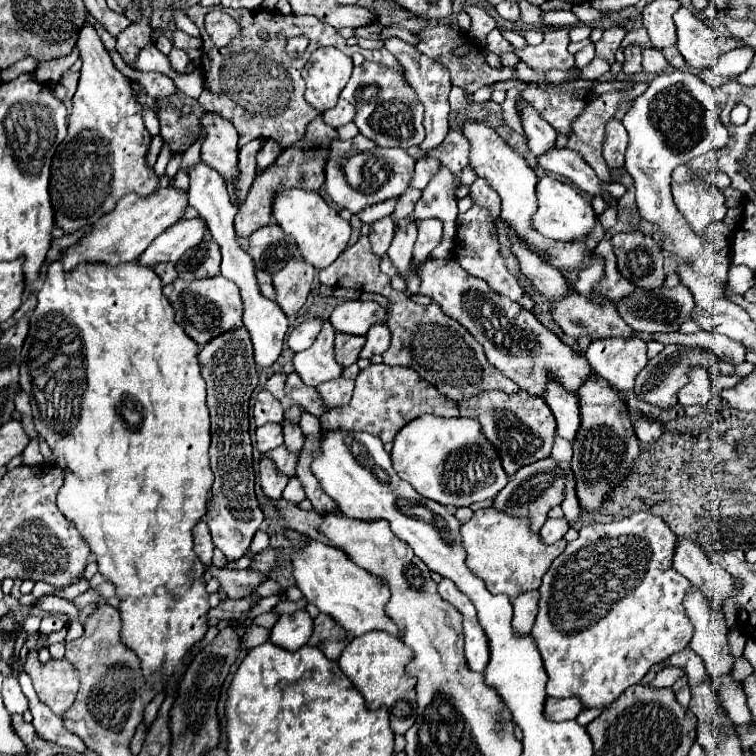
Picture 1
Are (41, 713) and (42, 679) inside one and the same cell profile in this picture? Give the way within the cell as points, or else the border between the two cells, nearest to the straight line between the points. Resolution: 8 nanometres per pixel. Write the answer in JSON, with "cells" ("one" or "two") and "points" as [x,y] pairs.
{"cells":"two","points":[[23,669],[31,678],[39,701],[45,703],[55,715],[60,716]]}

